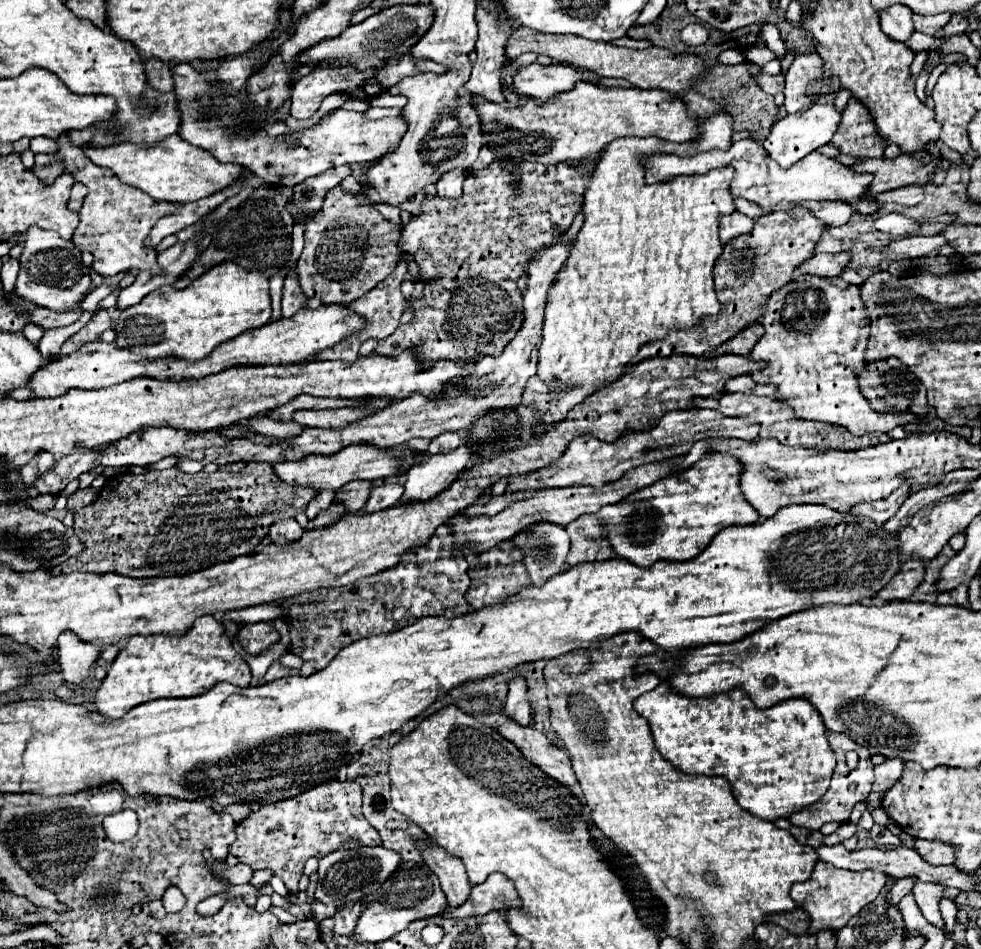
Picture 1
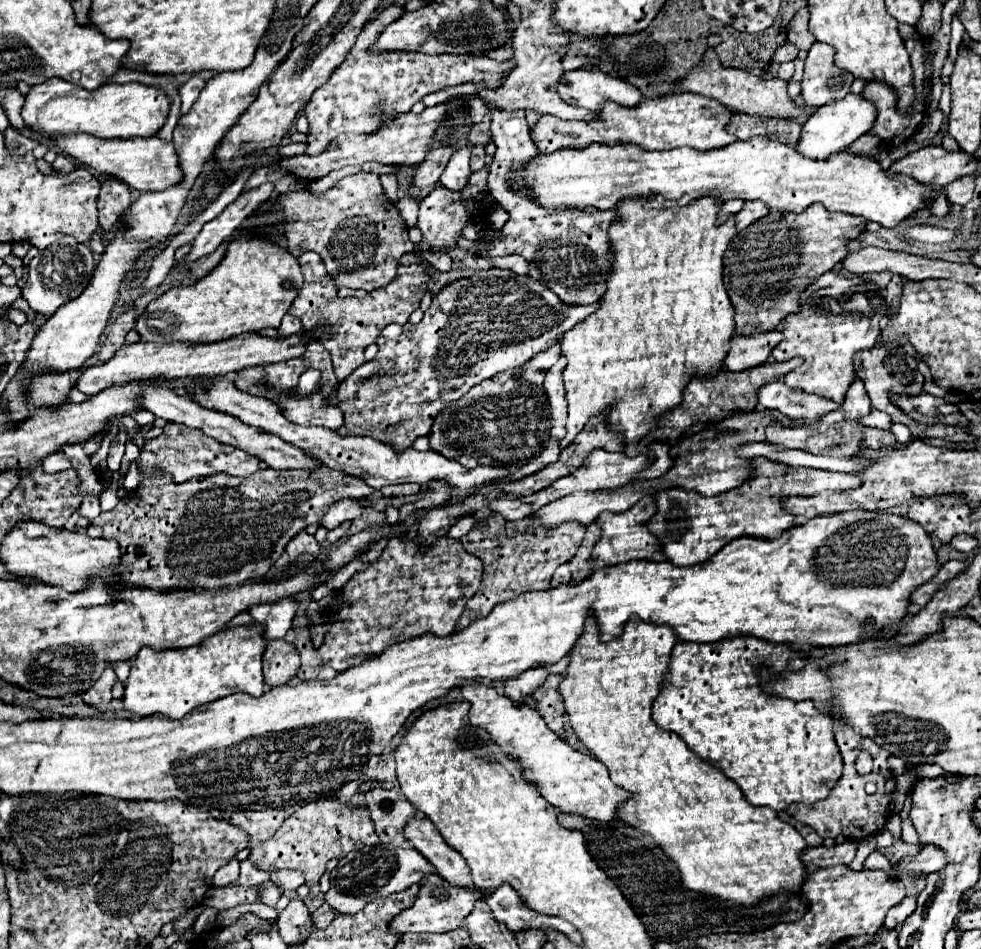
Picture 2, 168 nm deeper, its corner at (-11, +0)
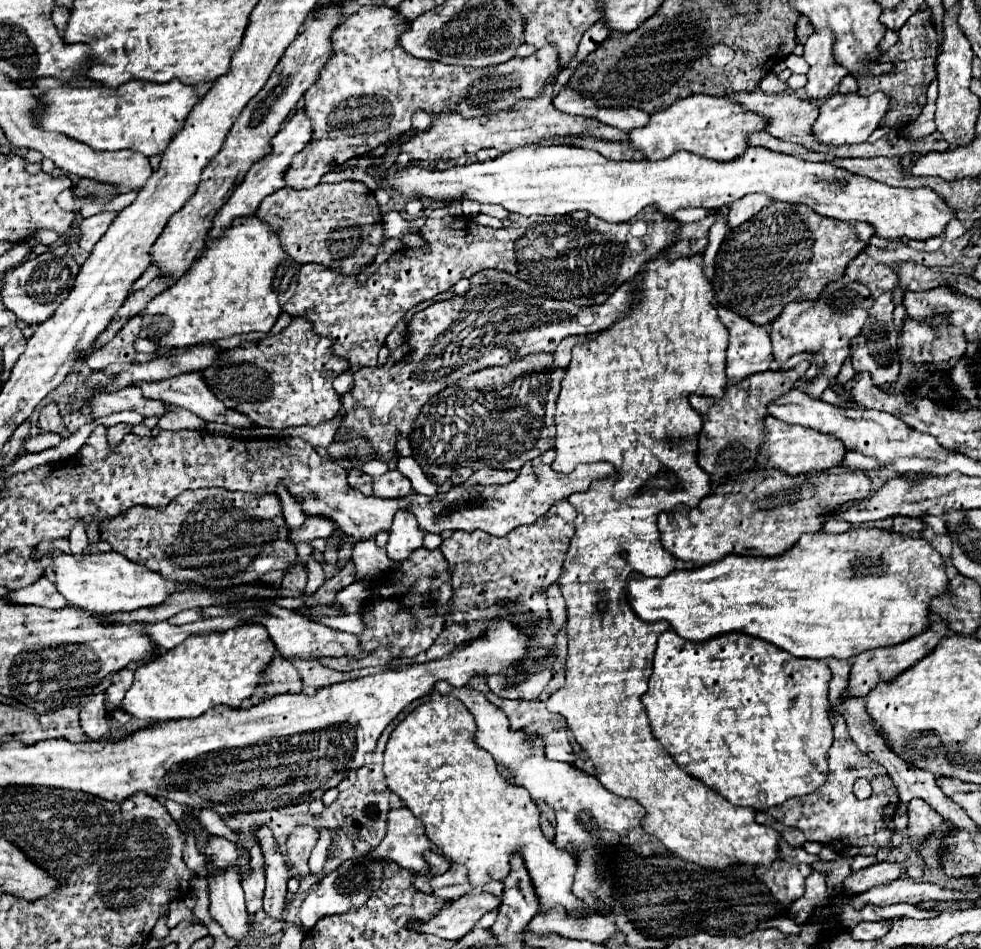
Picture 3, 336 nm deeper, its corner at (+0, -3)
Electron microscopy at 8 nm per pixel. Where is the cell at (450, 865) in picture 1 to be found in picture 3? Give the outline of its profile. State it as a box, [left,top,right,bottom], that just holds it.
[366,807,431,875]

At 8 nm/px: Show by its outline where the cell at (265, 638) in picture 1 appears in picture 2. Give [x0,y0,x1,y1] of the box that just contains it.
[264,640,300,686]

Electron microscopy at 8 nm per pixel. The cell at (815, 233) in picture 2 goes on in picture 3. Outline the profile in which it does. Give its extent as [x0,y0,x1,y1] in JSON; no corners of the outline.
[715,203,873,325]

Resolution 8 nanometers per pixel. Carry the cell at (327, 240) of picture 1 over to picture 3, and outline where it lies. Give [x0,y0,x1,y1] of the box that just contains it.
[255,181,387,275]

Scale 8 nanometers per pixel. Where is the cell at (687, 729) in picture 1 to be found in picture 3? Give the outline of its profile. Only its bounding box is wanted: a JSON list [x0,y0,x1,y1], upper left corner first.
[643,629,833,811]

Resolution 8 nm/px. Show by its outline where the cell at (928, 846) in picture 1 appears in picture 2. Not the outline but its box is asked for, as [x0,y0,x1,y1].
[890,846,946,878]

